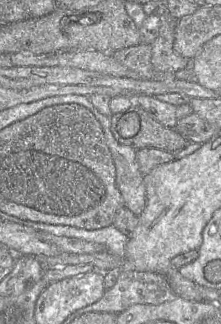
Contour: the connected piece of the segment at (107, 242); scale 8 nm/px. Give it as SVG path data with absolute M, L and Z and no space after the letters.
M25 220L20 225L31 227L37 231L44 231L56 236L78 238L88 242L103 244L111 254L124 257L125 247L129 238L113 225L96 229L86 230L73 226L53 225L41 222Z

